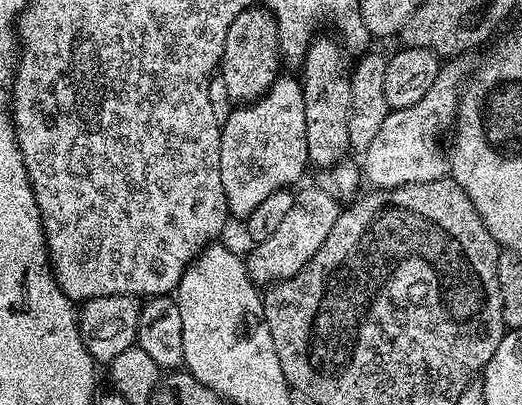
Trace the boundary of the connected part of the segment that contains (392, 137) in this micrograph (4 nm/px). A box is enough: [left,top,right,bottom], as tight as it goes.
[361,55,473,190]

